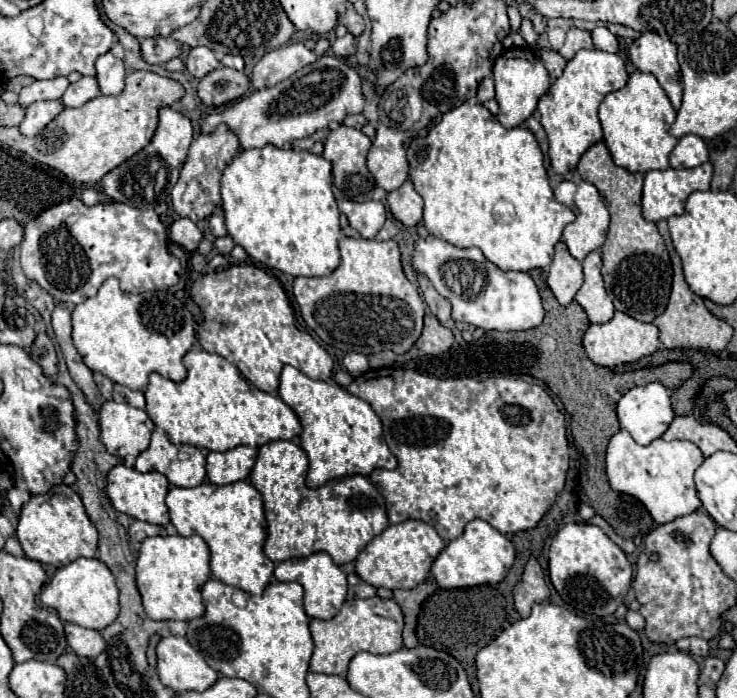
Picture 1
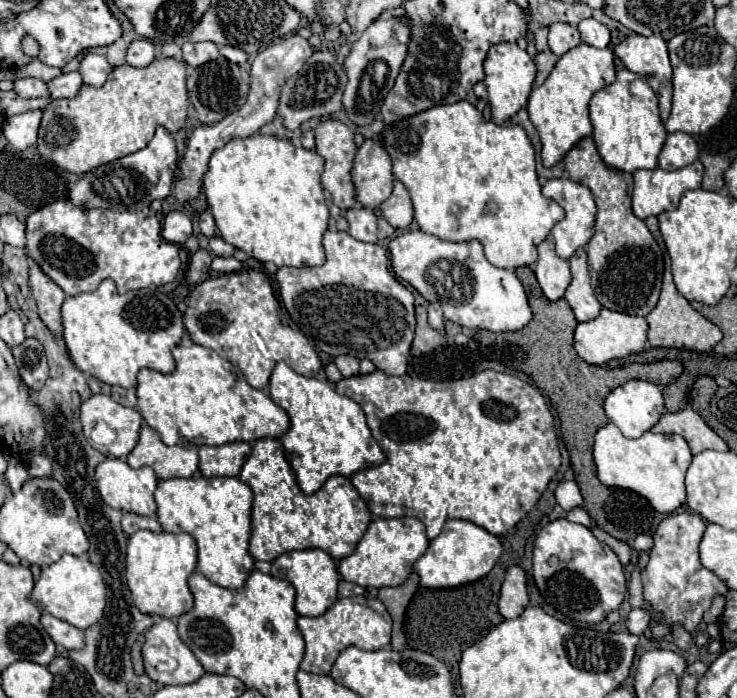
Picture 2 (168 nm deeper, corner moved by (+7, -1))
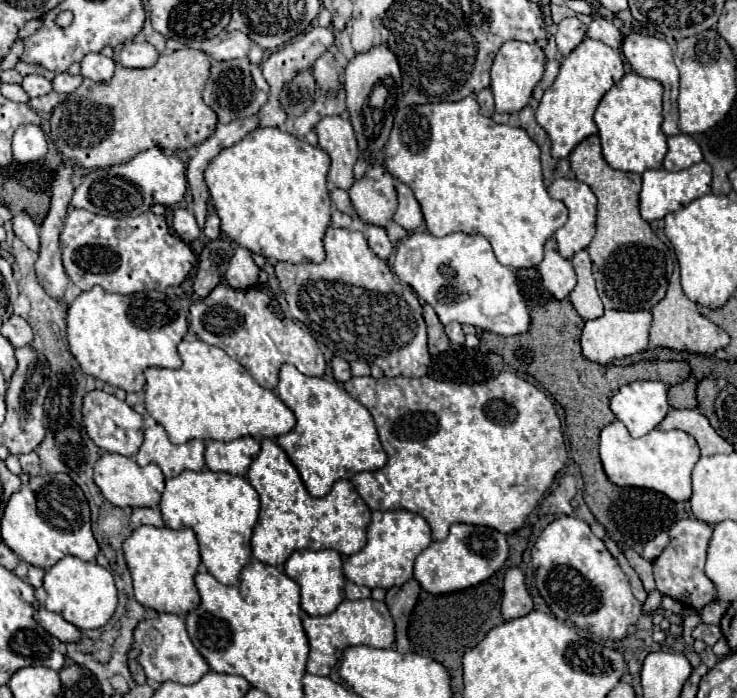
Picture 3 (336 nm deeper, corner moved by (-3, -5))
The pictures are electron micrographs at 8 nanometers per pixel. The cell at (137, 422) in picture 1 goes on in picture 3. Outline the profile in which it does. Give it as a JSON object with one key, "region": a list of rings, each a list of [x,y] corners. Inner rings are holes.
{"region":[[[90,390],[84,396],[82,422],[92,442],[106,452],[134,456],[136,450],[140,448],[140,442],[144,440],[144,418],[138,412],[134,412],[126,402],[118,400],[114,394],[108,394],[104,390]]]}

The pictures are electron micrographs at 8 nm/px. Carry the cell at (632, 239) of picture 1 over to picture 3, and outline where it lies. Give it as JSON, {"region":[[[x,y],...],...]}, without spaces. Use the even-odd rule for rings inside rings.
{"region":[[[584,138],[568,156],[576,180],[590,186],[598,198],[596,234],[588,244],[588,254],[594,266],[594,280],[604,308],[614,310],[652,310],[664,298],[674,264],[666,244],[654,234],[650,224],[640,216],[638,198],[642,176],[632,172],[614,170],[606,164],[600,138]]]}

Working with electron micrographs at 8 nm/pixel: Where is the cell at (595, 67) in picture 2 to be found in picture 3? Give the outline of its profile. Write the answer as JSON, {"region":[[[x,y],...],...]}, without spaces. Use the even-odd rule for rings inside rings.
{"region":[[[584,38],[560,64],[560,72],[554,84],[544,92],[538,110],[536,122],[548,132],[552,140],[552,156],[568,158],[568,154],[588,136],[596,134],[594,110],[602,96],[624,76],[624,62],[618,50],[608,44],[592,38]]]}

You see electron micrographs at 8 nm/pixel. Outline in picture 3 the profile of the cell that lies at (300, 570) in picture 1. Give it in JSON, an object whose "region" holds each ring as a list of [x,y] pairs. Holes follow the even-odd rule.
{"region":[[[298,550],[294,552],[286,564],[286,574],[300,586],[302,610],[310,616],[324,616],[336,610],[336,606],[344,600],[344,574],[342,574],[342,556],[336,550]]]}

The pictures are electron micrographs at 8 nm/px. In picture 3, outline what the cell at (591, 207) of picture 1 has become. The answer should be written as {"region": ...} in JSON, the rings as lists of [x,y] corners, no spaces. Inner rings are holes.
{"region":[[[558,178],[548,186],[548,192],[562,200],[570,212],[568,222],[554,234],[560,256],[570,258],[576,250],[584,250],[596,234],[596,196],[576,178]]]}

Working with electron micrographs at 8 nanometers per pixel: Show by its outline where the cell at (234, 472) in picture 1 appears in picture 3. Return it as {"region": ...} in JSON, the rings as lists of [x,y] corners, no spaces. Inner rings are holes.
{"region":[[[252,436],[236,438],[230,442],[208,440],[204,458],[210,470],[224,470],[228,474],[246,476],[248,466],[252,464],[258,452],[260,452],[260,440]]]}

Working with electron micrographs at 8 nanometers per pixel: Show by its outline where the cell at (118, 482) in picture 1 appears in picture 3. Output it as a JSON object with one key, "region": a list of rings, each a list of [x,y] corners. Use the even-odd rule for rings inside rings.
{"region":[[[102,454],[94,464],[94,482],[104,494],[104,498],[120,508],[140,508],[140,506],[158,506],[162,490],[164,490],[164,474],[156,464],[138,466],[134,458],[122,454]]]}

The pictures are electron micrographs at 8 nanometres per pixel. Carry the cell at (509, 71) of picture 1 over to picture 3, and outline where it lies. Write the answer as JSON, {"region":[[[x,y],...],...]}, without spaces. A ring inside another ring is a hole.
{"region":[[[518,40],[504,42],[490,68],[490,78],[492,78],[490,88],[494,94],[496,112],[512,114],[512,112],[522,110],[528,104],[534,86],[540,82],[544,74],[544,64],[546,64],[546,56],[538,44],[528,44],[528,42],[518,42]]]}

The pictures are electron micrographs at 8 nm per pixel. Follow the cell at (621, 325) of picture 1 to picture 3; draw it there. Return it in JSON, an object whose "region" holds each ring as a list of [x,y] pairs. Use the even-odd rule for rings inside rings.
{"region":[[[604,310],[600,318],[588,320],[582,328],[580,346],[582,354],[598,364],[610,364],[614,358],[632,356],[648,348],[648,330],[652,324],[652,314],[648,310],[622,312],[622,310]]]}

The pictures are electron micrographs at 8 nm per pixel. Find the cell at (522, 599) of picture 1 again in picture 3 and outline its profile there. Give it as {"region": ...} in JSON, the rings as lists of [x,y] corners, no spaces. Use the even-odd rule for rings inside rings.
{"region":[[[510,568],[504,578],[502,594],[502,616],[506,620],[520,618],[532,612],[532,598],[524,584],[524,574],[520,568]]]}

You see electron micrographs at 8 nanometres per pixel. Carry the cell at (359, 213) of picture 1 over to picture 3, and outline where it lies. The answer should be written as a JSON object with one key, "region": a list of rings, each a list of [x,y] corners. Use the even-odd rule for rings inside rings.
{"region":[[[364,226],[364,236],[368,240],[368,246],[372,248],[372,252],[382,258],[382,260],[388,260],[388,256],[392,254],[392,242],[388,240],[386,236],[386,230],[384,228],[378,228],[378,226]]]}

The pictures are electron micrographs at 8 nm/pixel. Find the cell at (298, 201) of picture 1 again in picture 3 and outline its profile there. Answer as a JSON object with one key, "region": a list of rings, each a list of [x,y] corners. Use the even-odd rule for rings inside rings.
{"region":[[[256,128],[248,132],[240,142],[224,148],[206,168],[204,178],[214,202],[216,214],[220,216],[222,232],[232,238],[238,246],[248,248],[254,254],[266,258],[302,264],[324,260],[324,230],[330,226],[330,196],[326,188],[326,174],[330,168],[330,156],[310,146],[302,138],[296,138],[280,128]]]}

